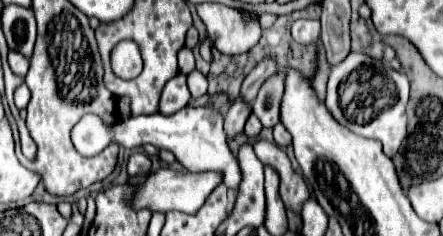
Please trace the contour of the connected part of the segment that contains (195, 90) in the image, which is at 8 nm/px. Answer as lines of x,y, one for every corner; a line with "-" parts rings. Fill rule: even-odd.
194,70
192,74
188,74
188,88
190,88
192,98
204,96
208,92
208,80
206,80
206,76
200,74
198,70

